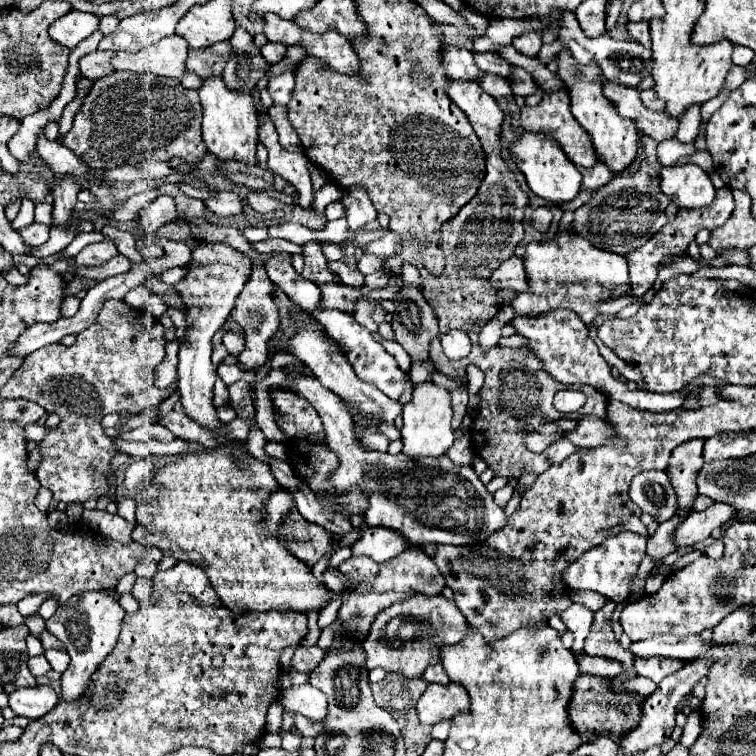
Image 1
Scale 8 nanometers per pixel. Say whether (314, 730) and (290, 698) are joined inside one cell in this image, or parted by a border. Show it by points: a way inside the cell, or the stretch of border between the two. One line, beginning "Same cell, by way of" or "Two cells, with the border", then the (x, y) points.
Two cells, with the border (294, 713), (302, 714), (303, 716), (305, 716), (305, 718), (309, 718), (309, 720), (322, 721)

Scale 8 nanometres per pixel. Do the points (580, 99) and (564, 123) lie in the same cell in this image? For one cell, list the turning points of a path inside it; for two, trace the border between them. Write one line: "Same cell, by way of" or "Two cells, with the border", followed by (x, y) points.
Two cells, with the border (568, 91), (571, 99), (572, 115), (580, 124), (580, 127), (591, 137), (591, 144), (598, 161)

